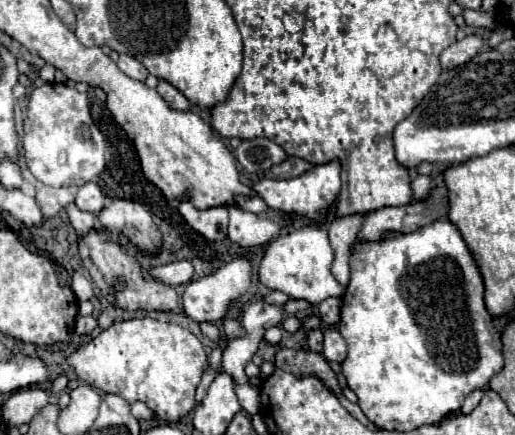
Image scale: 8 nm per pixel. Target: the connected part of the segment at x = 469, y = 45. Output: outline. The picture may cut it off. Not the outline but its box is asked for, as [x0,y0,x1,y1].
[439,35,481,69]

